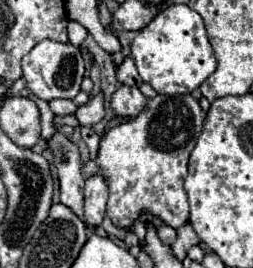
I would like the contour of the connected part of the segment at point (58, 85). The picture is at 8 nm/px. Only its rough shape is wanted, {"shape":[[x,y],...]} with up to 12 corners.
{"shape":[[40,41],[22,59],[28,89],[74,99],[84,59],[72,43]]}

